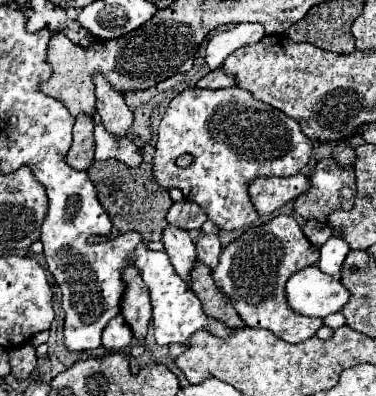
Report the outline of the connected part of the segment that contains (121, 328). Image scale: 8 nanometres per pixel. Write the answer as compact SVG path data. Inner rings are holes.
M118 314L104 330L102 334L102 348L108 352L118 352L122 348L126 348L132 342L132 332L126 324L126 320L122 320L122 314Z

